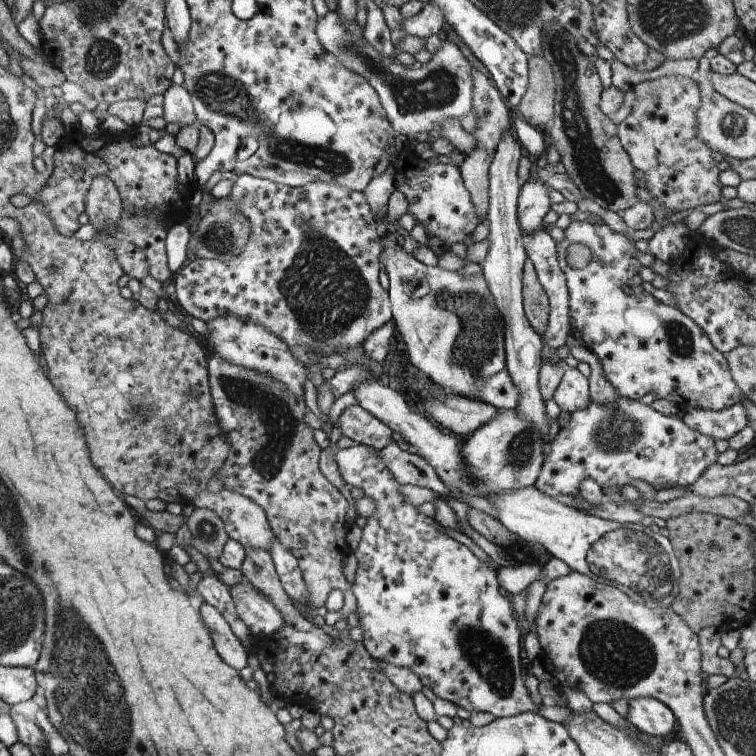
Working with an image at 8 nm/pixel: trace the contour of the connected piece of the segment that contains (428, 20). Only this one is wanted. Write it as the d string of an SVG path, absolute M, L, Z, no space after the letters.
M428 2L424 8L416 16L412 18L402 18L402 22L398 24L402 32L406 32L407 35L416 36L418 38L426 38L428 36L440 35L445 29L444 16L442 16L442 10Z

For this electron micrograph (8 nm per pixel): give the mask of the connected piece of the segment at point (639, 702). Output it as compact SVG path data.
M634 698L629 700L630 710L627 720L638 730L652 737L668 736L676 726L672 710L654 698Z

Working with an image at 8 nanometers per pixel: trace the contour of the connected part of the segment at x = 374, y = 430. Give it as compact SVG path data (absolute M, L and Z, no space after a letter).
M358 404L349 405L339 414L337 428L338 435L348 436L358 444L372 446L378 452L393 438L388 425Z

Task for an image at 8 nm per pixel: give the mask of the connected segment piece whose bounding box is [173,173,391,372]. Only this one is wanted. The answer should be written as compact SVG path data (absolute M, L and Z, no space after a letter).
M238 174L237 180L234 181L231 193L229 194L240 206L243 210L243 213L250 219L251 222L251 233L248 242L246 243L244 252L240 253L240 256L237 256L234 260L230 260L229 263L219 262L217 260L212 259L194 259L188 266L184 269L180 269L177 274L174 276L174 292L176 293L176 304L190 314L190 316L194 316L194 318L200 318L206 322L211 318L214 318L218 313L223 314L224 311L230 311L236 313L237 315L246 317L247 319L252 319L257 323L266 325L269 329L272 329L277 335L280 335L288 344L289 347L292 348L293 353L307 366L309 372L309 366L312 364L311 360L315 359L315 356L320 356L321 354L328 354L331 352L340 352L342 349L345 349L349 346L360 346L363 344L364 340L368 338L376 330L376 328L382 328L386 322L388 322L388 318L390 318L390 304L391 300L388 300L388 292L380 286L380 282L378 282L378 276L380 276L380 260L378 260L378 254L380 254L380 236L376 234L376 222L374 222L374 216L372 216L372 210L370 210L370 206L368 206L368 202L366 202L366 198L362 196L362 194L358 194L358 192L352 192L352 190L348 190L347 188L341 187L336 183L323 183L323 182L313 182L305 184L301 187L292 188L288 185L276 184L268 179L261 179L260 177L252 176L251 174Z

